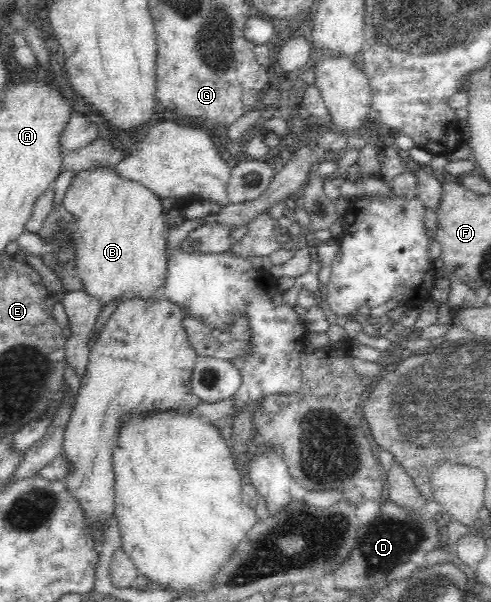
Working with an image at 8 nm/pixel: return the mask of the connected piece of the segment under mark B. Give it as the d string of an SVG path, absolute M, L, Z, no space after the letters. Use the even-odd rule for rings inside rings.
M98 164L74 172L63 206L75 217L75 272L84 291L102 299L104 305L121 297L124 300L161 293L168 262L168 232L166 210L157 193L137 180L122 176L114 164Z

